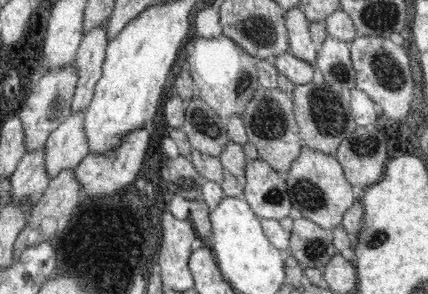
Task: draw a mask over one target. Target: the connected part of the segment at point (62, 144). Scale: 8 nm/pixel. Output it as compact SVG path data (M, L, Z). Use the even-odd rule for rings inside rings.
M85 109L73 113L49 134L45 142L45 167L52 179L61 170L75 168L90 154L85 135Z

